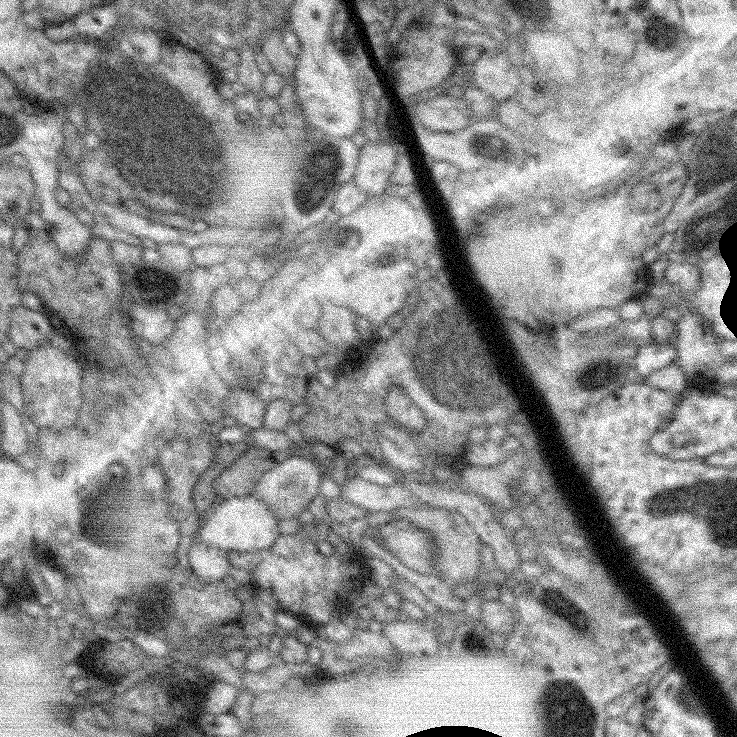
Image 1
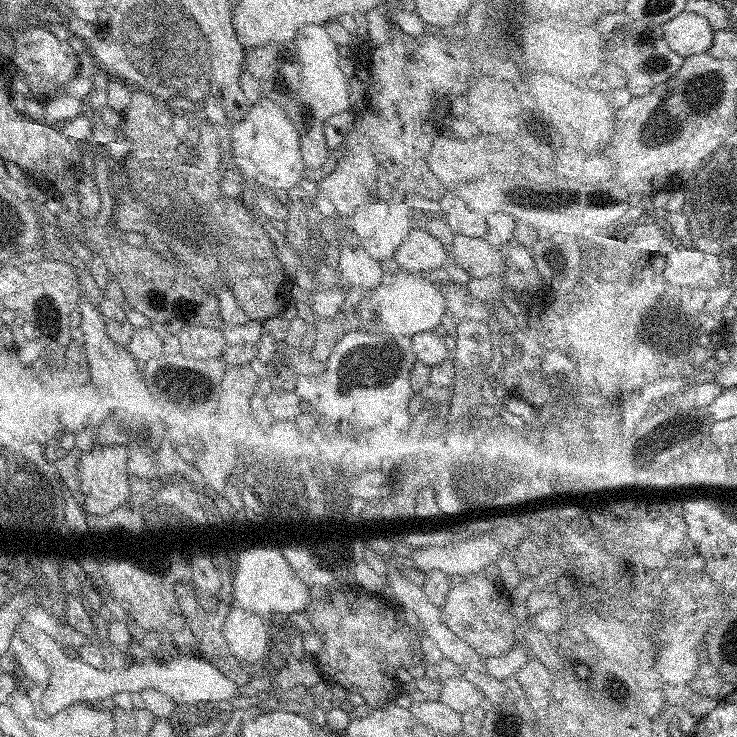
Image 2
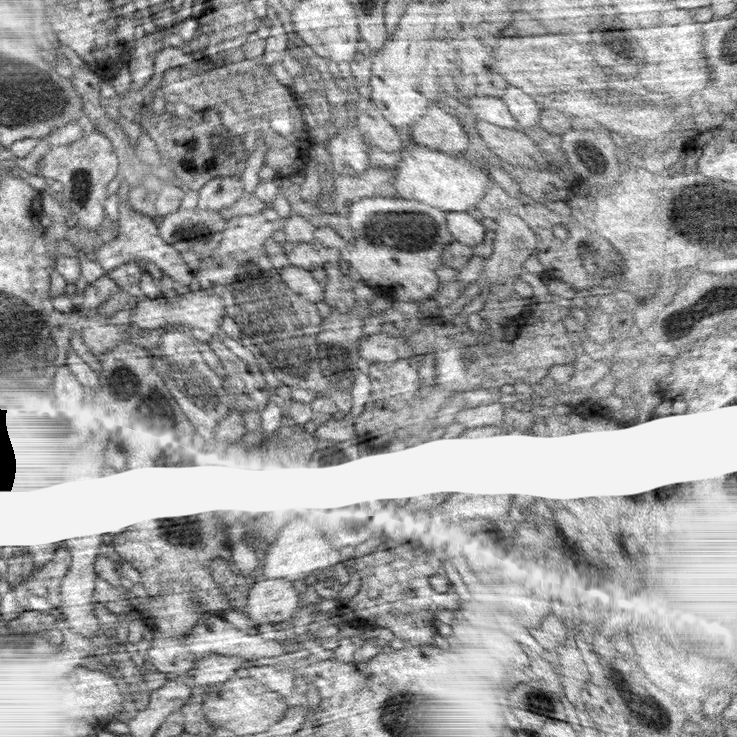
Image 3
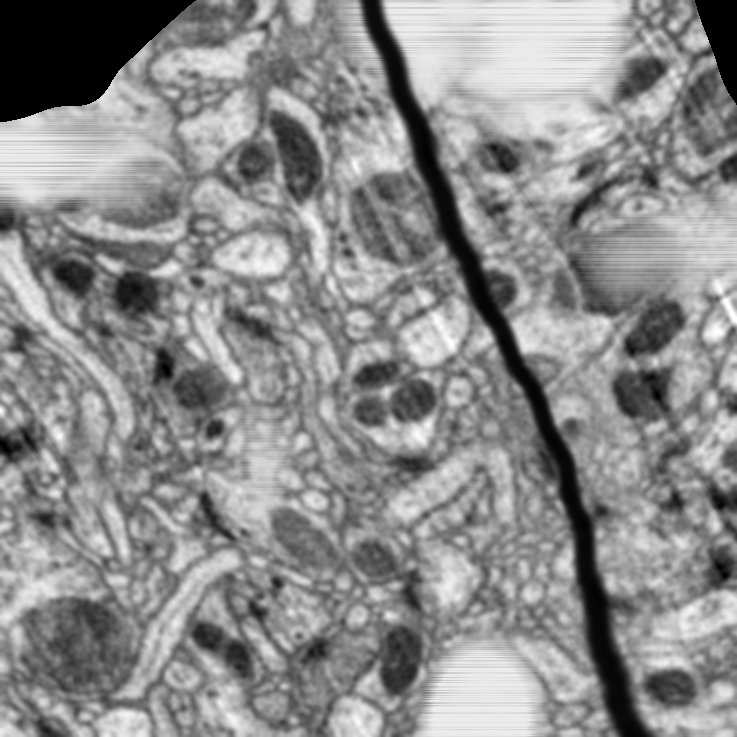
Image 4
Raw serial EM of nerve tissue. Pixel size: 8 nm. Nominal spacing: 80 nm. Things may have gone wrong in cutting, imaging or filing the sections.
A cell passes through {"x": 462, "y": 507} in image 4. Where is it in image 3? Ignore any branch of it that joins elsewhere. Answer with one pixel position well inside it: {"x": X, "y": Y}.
{"x": 377, "y": 349}

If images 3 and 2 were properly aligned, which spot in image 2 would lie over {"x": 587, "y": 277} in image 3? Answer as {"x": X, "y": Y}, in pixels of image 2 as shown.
{"x": 548, "y": 398}

